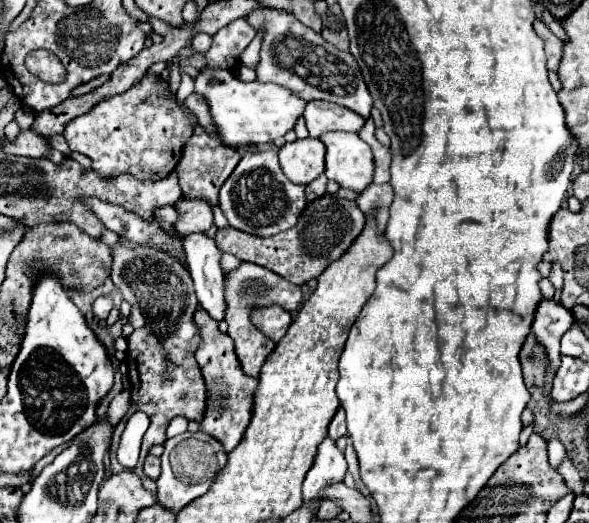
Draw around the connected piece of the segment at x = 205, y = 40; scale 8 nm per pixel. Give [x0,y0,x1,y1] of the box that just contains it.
[192,33,212,51]

